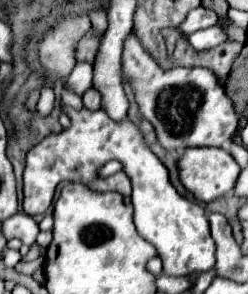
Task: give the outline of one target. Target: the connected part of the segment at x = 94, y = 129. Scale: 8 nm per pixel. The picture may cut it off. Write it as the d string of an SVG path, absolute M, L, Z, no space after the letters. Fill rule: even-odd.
M64 106L72 126L58 134L48 134L26 154L24 168L24 212L30 216L44 214L50 208L52 192L58 182L70 180L88 184L98 178L98 168L108 160L120 160L124 172L132 180L132 206L138 234L154 244L162 258L162 272L166 276L192 276L214 268L214 240L210 236L208 218L200 204L182 198L168 182L168 170L142 142L140 130L124 120L112 122L106 112L90 112L86 108L72 110Z

